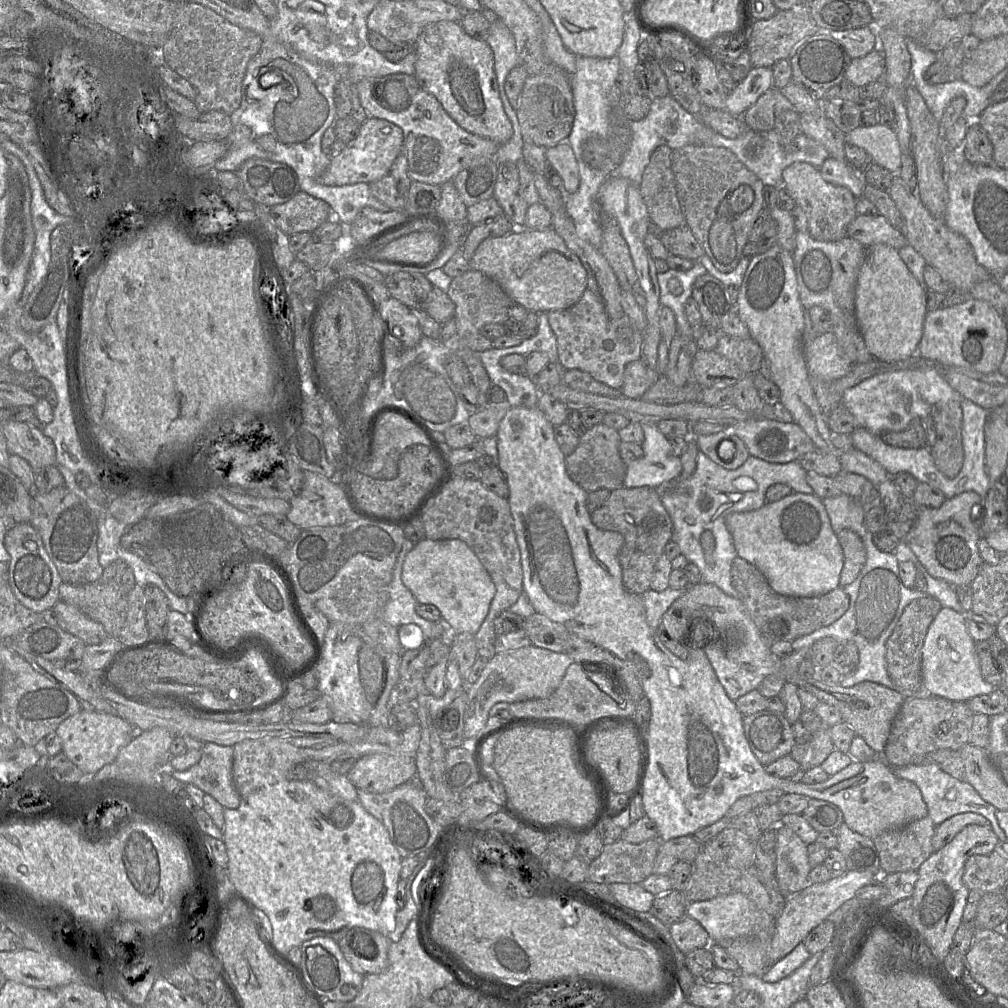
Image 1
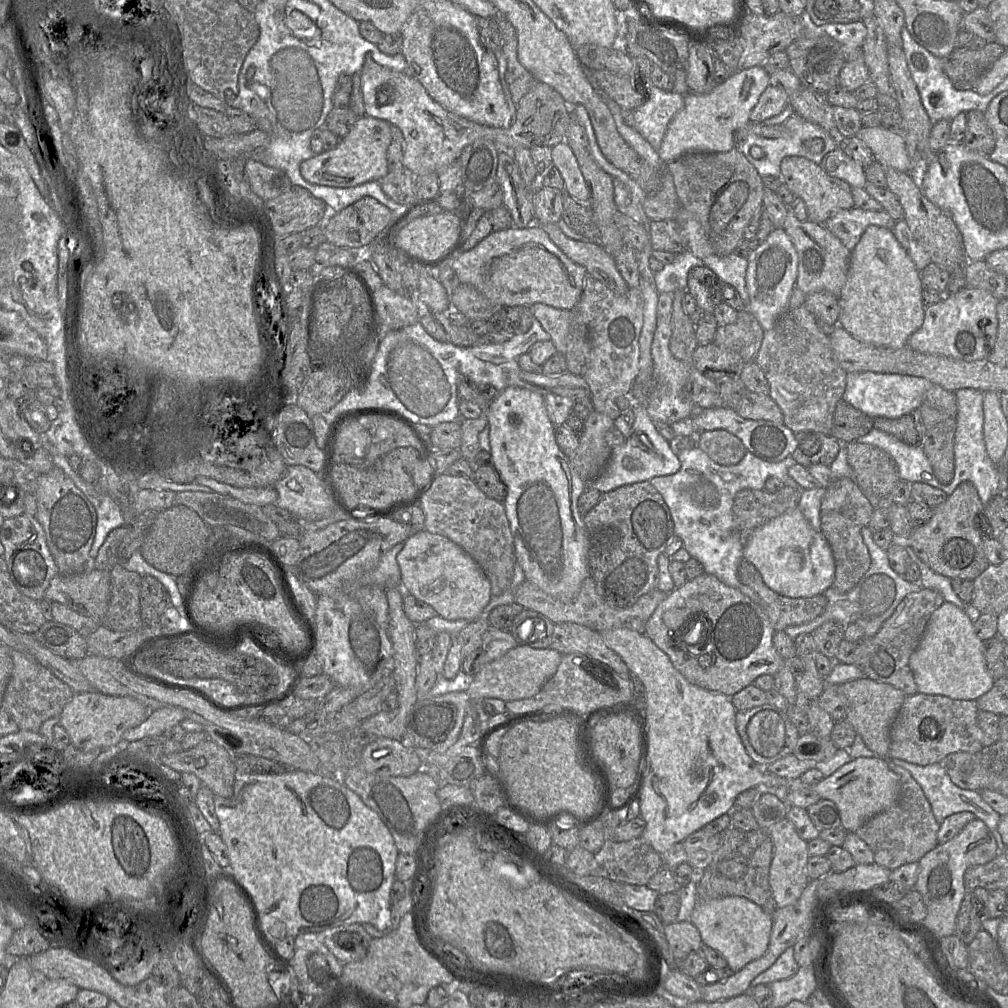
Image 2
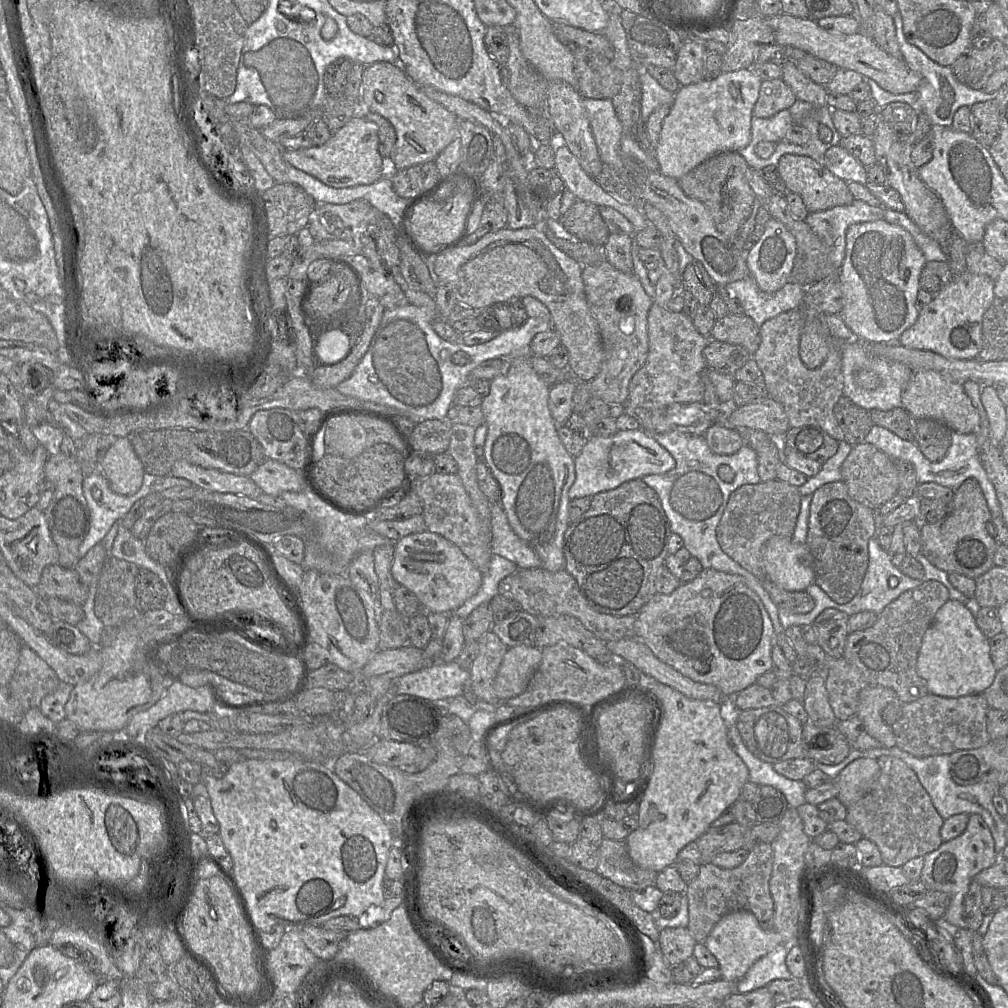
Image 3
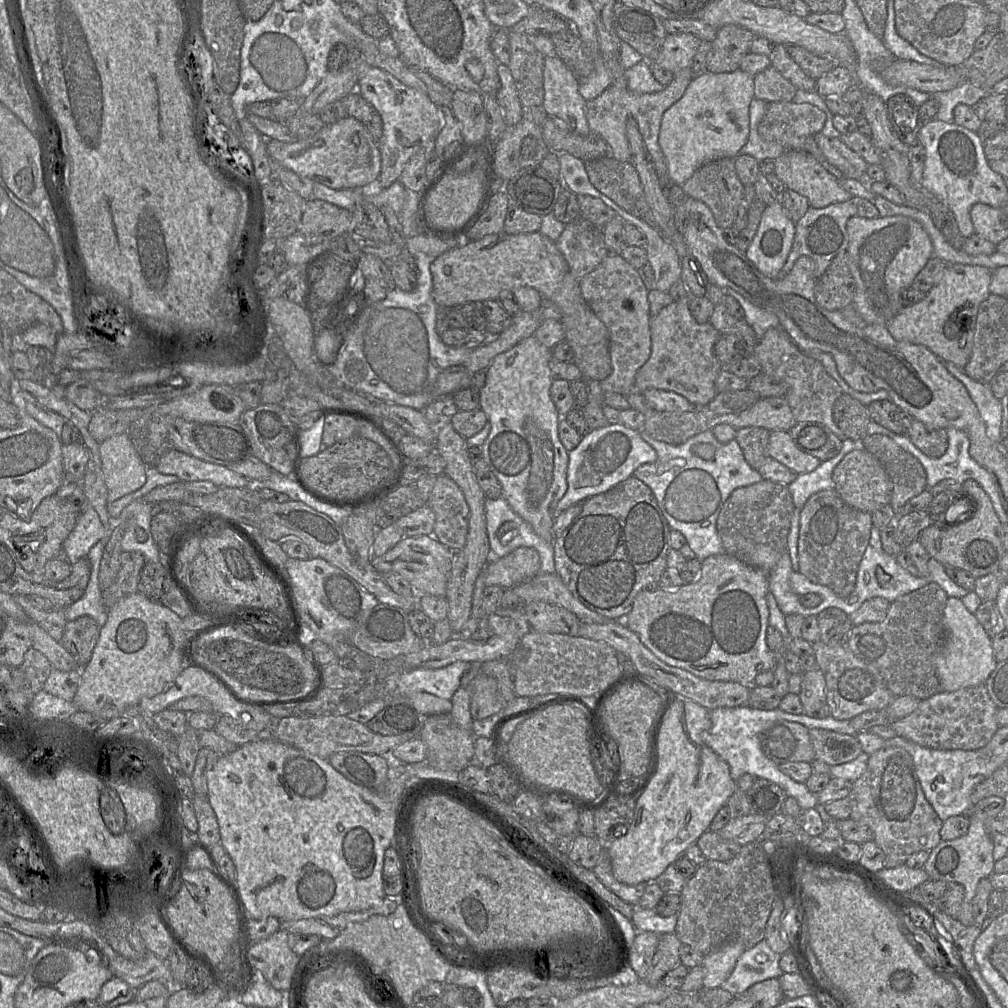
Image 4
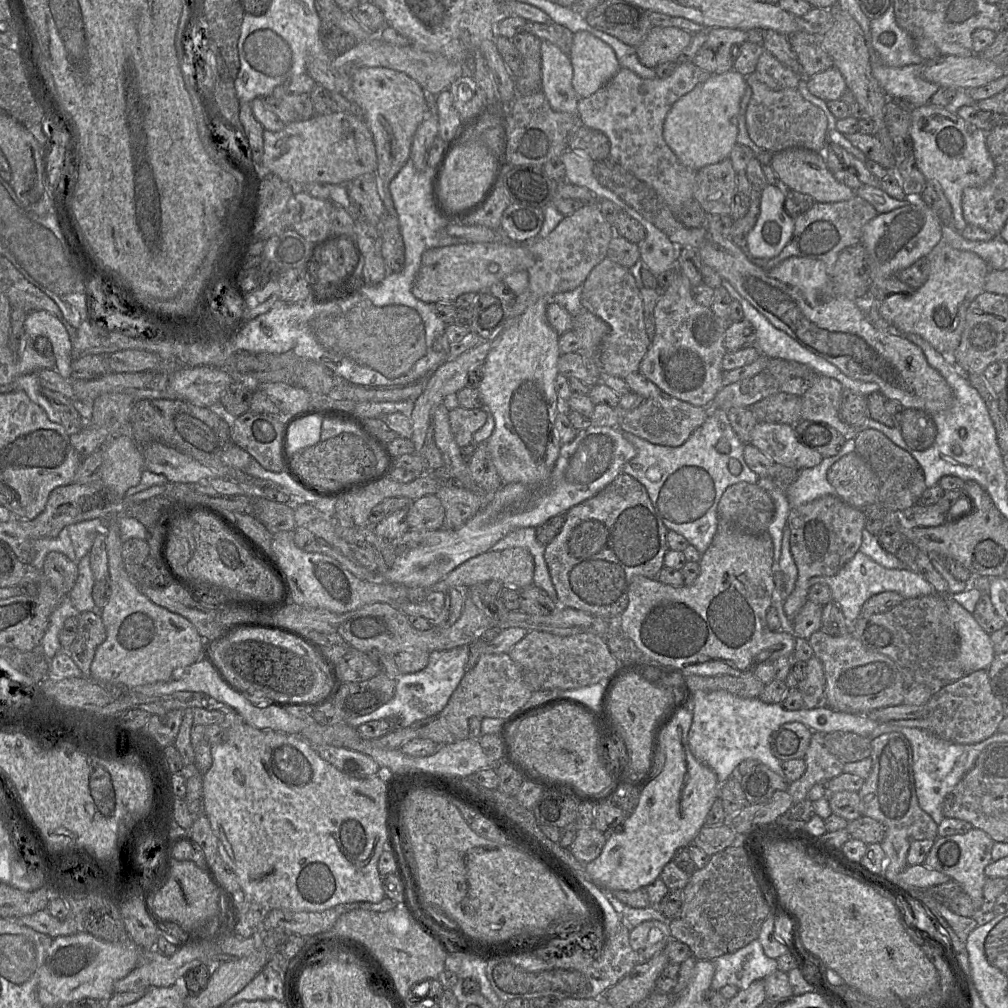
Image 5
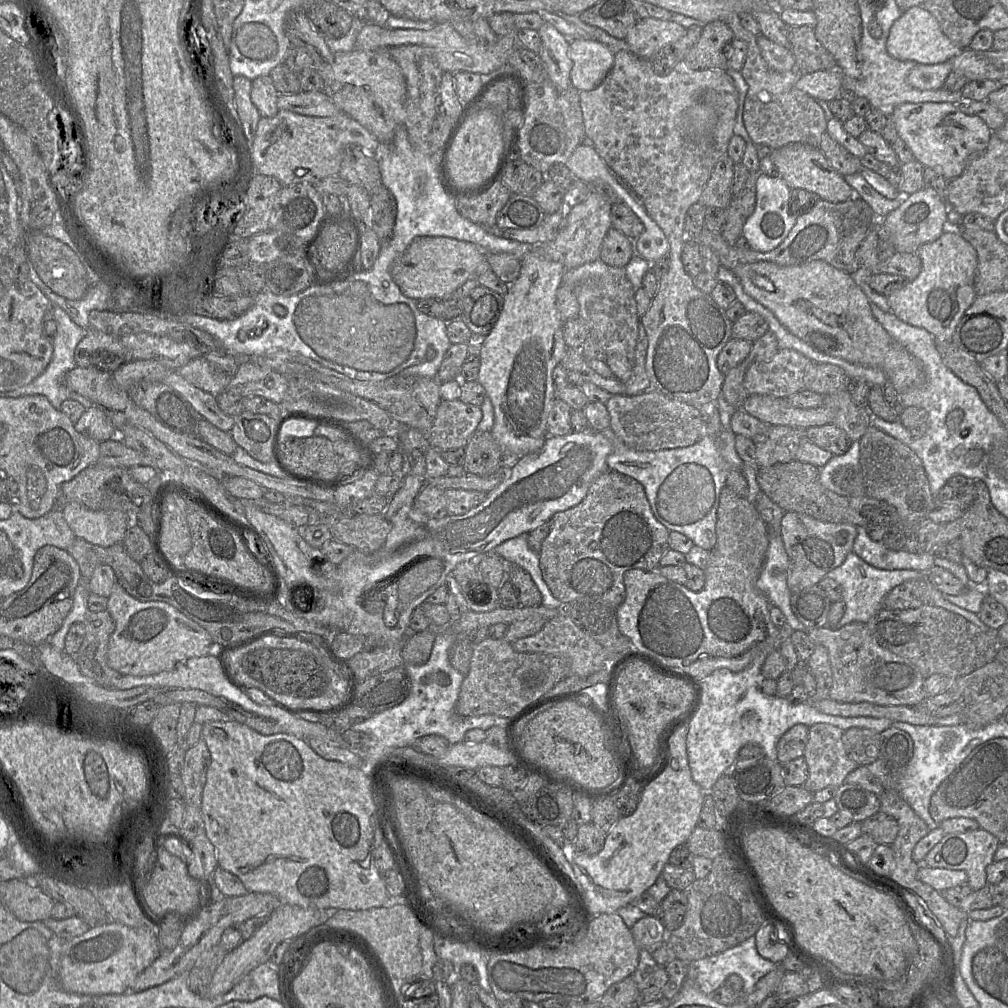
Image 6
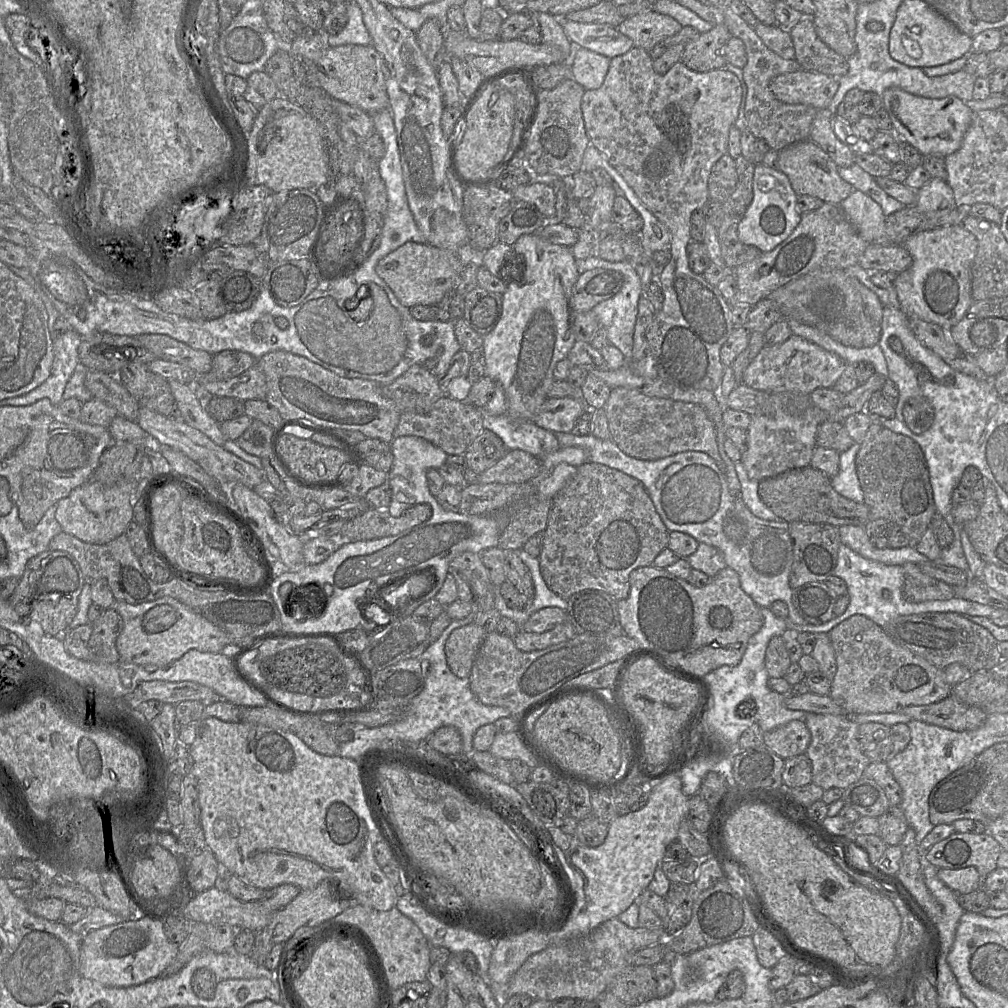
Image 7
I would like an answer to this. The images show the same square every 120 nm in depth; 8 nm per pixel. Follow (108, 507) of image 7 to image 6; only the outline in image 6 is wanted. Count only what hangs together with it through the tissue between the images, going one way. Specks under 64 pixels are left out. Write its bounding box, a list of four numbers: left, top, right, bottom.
[61,502,128,547]

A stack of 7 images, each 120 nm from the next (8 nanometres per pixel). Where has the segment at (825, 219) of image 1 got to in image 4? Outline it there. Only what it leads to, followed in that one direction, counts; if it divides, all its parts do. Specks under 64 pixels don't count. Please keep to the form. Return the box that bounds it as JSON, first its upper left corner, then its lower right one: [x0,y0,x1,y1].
[774,150,853,208]

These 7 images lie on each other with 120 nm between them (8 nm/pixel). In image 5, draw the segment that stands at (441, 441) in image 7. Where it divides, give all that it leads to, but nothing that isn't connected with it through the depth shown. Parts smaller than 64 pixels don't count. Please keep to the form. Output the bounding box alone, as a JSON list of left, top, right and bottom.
[448,406,487,447]

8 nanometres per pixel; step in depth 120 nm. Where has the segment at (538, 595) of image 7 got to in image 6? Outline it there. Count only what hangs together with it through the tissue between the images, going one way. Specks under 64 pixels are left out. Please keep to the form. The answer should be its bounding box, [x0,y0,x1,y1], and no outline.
[494,534,566,612]

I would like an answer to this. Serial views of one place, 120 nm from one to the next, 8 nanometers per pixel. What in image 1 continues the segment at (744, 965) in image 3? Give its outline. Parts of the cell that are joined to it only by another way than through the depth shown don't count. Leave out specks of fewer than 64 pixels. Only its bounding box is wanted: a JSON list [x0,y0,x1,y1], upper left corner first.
[686,892,775,943]

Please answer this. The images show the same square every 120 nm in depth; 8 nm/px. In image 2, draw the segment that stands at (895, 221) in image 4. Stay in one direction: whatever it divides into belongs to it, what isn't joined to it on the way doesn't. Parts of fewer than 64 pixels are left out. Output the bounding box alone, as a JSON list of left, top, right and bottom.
[838,225,924,348]

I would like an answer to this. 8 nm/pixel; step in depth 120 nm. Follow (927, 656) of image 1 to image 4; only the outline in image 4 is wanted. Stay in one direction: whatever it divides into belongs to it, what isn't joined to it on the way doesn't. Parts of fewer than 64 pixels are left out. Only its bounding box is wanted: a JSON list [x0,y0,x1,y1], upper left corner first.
[936,597,995,692]

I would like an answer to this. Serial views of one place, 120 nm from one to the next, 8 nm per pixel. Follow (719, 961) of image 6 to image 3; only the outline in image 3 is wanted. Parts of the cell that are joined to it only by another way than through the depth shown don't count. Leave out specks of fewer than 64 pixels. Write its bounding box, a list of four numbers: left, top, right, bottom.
[735,944,792,993]

